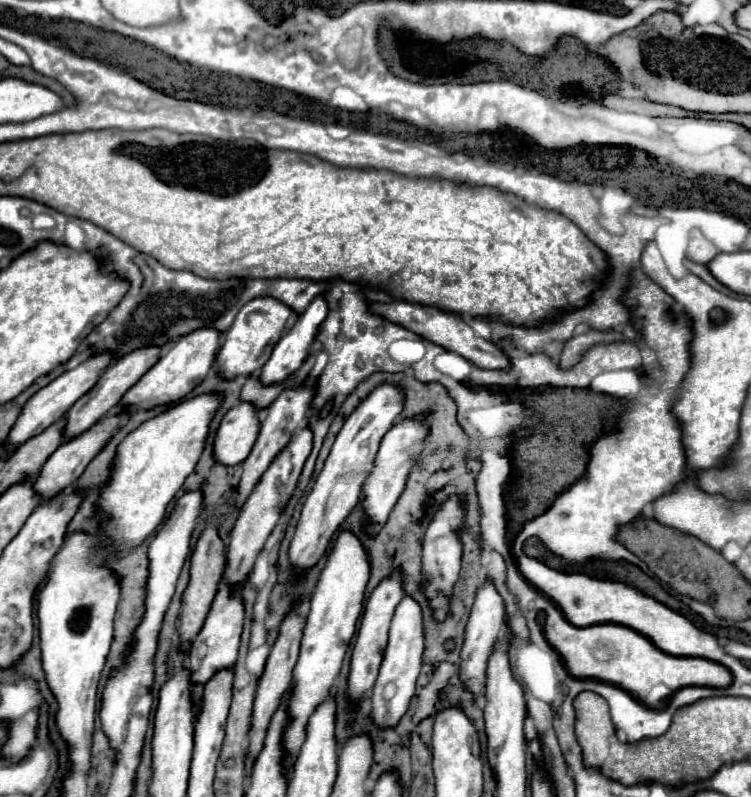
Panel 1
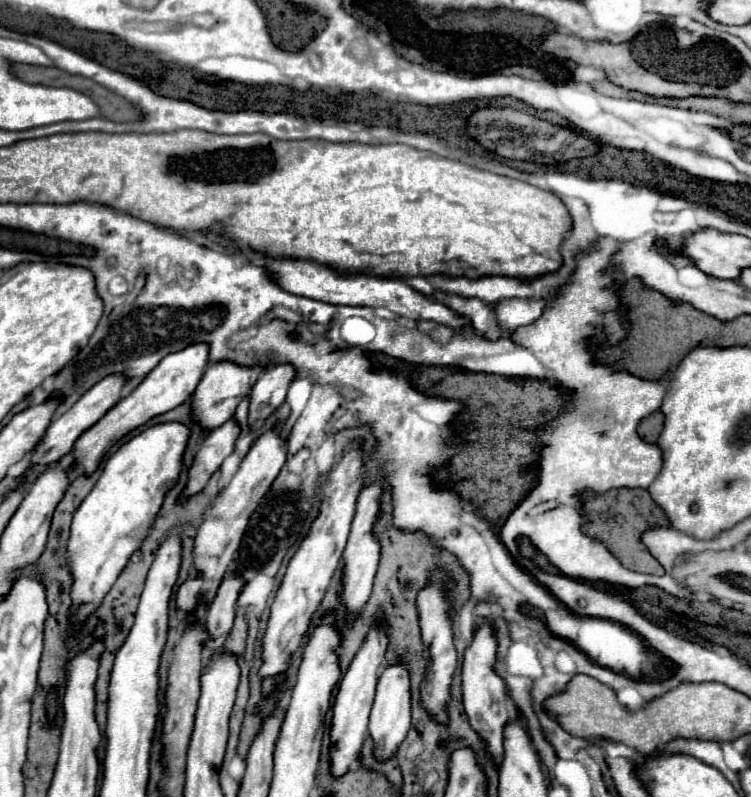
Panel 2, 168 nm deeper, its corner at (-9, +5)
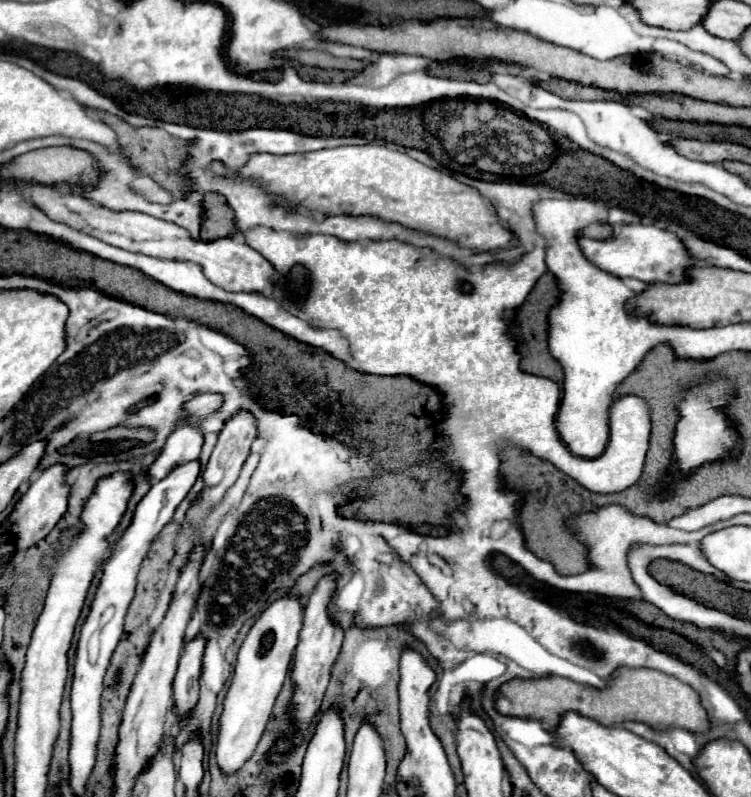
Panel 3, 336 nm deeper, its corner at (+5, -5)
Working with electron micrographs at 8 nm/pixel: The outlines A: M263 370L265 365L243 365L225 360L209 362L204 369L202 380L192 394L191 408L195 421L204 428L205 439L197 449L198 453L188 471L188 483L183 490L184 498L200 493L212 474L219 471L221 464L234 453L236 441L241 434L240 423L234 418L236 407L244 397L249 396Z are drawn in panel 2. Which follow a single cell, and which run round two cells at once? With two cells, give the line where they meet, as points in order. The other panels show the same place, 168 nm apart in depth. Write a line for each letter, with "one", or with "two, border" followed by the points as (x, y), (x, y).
A: two, border (233, 417), (212, 429), (206, 436)

